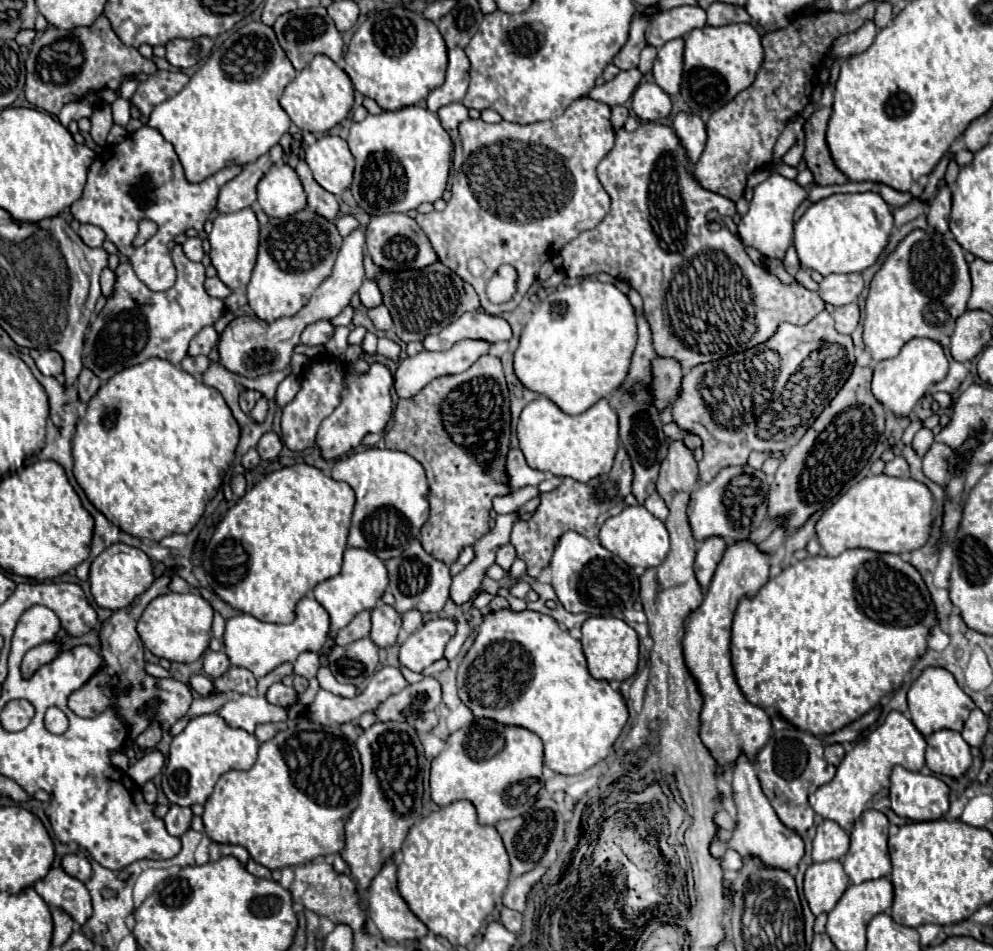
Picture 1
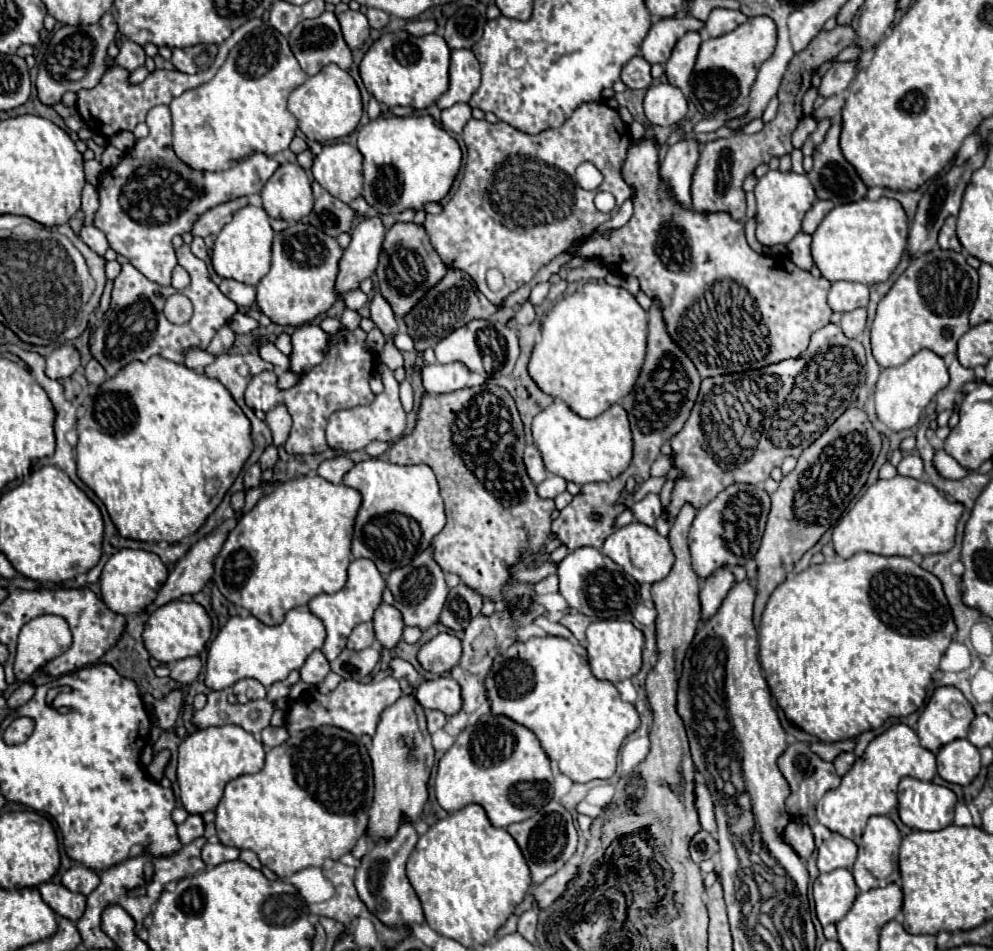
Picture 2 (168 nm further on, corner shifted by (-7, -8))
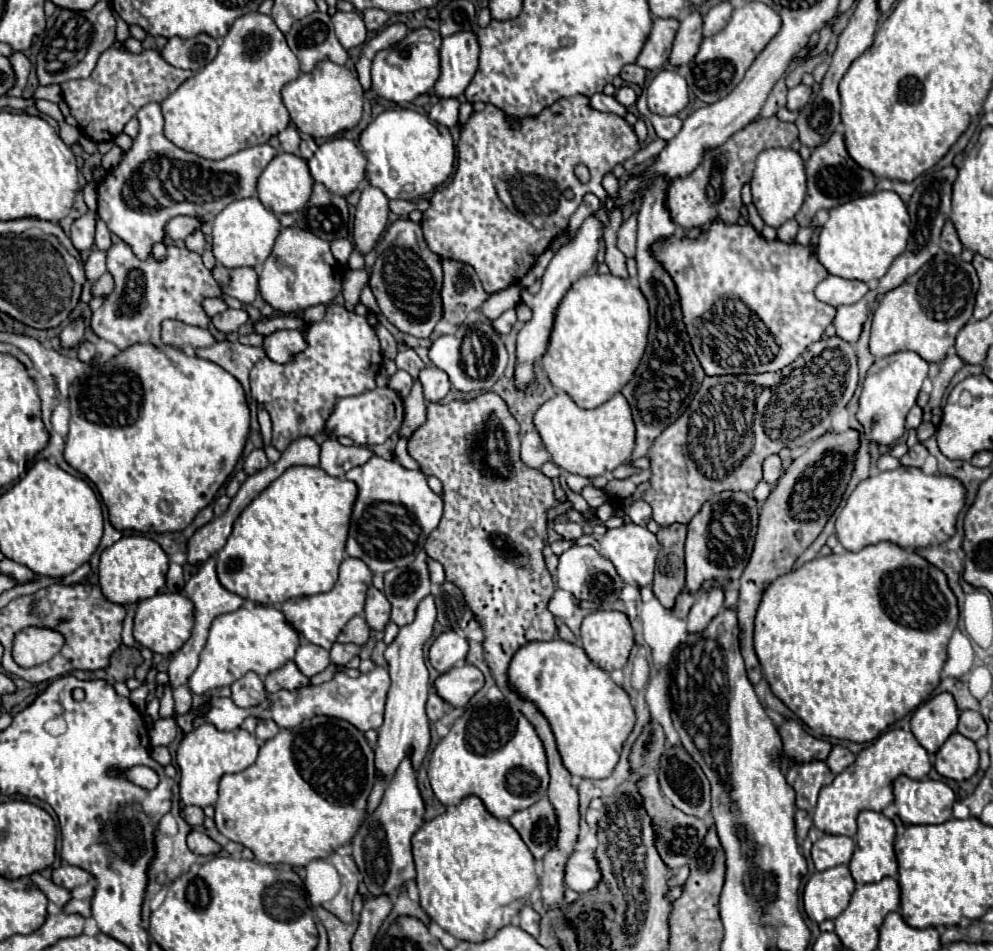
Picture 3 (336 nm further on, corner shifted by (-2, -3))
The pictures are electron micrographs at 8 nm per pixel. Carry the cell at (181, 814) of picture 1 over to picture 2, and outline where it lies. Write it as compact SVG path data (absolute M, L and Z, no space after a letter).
M189 815L179 827L177 827L177 835L179 835L179 839L181 839L181 843L185 845L185 843L191 843L193 839L197 839L197 837L201 837L203 835L203 819L201 819L201 815Z

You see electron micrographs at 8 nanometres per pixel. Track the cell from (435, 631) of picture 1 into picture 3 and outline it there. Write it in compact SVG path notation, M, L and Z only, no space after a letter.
M454 630L442 632L430 646L428 650L428 660L430 664L442 674L462 662L468 652L468 642L466 638L458 636Z

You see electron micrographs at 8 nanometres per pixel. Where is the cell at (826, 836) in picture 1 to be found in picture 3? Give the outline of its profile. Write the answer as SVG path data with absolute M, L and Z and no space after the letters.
M820 836L812 846L812 860L818 870L828 870L838 864L848 864L854 852L854 840L848 836Z

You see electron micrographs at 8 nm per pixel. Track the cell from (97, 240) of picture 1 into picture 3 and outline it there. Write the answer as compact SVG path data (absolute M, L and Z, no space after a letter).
M88 210L84 216L76 218L72 224L72 244L76 250L90 250L94 246L94 234L96 234L96 214Z

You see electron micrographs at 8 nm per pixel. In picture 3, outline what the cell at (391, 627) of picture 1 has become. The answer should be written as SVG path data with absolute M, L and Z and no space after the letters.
M370 586L368 594L366 594L366 608L364 608L364 616L366 616L366 622L372 630L378 630L382 632L390 620L390 602L388 598L376 590L374 586Z

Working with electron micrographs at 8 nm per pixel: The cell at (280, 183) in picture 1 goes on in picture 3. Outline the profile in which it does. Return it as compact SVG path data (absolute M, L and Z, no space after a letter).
M280 152L258 178L258 198L274 214L292 214L308 202L312 184L306 160Z

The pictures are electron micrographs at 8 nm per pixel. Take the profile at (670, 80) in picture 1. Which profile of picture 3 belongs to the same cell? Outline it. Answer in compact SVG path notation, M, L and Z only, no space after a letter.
M690 12L680 22L680 28L676 32L672 54L670 54L670 64L676 68L688 64L698 52L700 42L702 42L702 16L698 12Z

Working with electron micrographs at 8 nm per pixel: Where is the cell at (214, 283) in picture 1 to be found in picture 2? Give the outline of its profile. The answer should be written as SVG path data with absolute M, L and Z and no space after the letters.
M223 279L219 285L221 293L225 293L231 301L235 301L239 307L243 305L253 305L255 301L255 287L247 285L247 283L239 283L235 279Z

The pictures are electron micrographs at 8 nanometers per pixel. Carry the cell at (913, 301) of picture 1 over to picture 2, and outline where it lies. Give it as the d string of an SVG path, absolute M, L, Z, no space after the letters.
M933 249L911 261L907 271L877 305L877 315L871 327L875 361L881 367L895 367L921 349L929 349L939 357L955 353L959 337L969 331L969 313L975 305L977 289L977 271L967 265L963 253Z

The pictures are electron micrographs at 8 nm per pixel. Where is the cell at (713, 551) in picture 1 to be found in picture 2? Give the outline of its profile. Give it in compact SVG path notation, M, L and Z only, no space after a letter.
M727 567L717 569L709 579L705 579L701 591L701 621L711 619L711 615L719 611L719 603L723 603L723 595L727 595L733 583L735 579Z

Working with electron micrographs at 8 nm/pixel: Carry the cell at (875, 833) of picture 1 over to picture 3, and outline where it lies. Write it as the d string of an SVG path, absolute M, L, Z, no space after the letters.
M864 810L858 816L858 834L856 834L856 850L854 856L848 864L852 878L856 884L866 884L866 882L880 882L884 876L898 878L898 864L896 864L896 854L894 854L894 824L880 812L870 812Z

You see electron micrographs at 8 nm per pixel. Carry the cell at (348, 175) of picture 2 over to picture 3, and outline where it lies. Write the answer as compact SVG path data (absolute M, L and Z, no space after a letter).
M334 138L318 146L308 160L310 174L322 182L332 194L348 196L364 182L366 158L352 140Z

